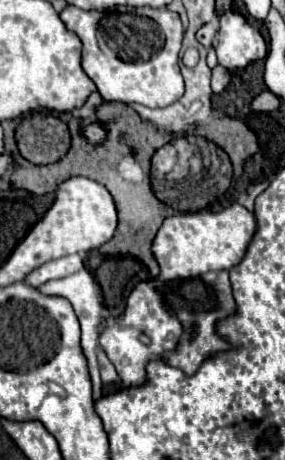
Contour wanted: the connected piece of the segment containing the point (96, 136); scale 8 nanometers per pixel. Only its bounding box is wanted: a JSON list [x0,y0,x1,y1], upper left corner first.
[83,121,105,143]

